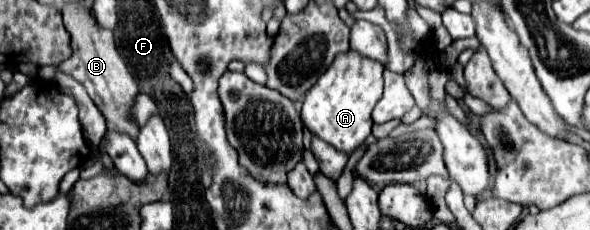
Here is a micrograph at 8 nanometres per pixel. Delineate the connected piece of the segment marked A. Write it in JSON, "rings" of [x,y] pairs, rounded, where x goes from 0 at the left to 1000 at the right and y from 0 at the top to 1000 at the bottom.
{"rings":[[[588,222],[581,248],[568,248],[561,300],[554,300],[554,317],[547,317],[547,335],[541,335],[541,352],[520,396],[510,474],[514,543],[531,596],[564,630],[571,657],[595,665],[629,587],[629,483],[646,413],[649,283],[642,283],[642,265],[612,248],[602,222]]]}

